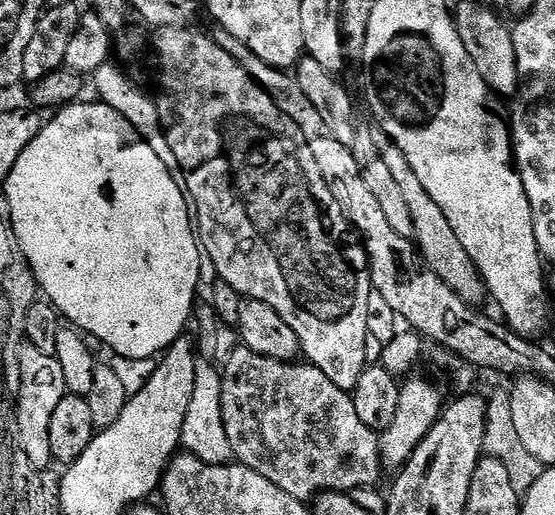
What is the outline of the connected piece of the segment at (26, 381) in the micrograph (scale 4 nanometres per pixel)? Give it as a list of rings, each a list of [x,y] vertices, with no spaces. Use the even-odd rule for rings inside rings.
[[[24,344],[19,352],[20,390],[16,394],[17,440],[26,460],[38,472],[44,472],[54,459],[50,452],[50,416],[54,408],[68,394],[66,380],[62,376],[62,364],[58,364],[55,355],[47,355],[38,348]]]

